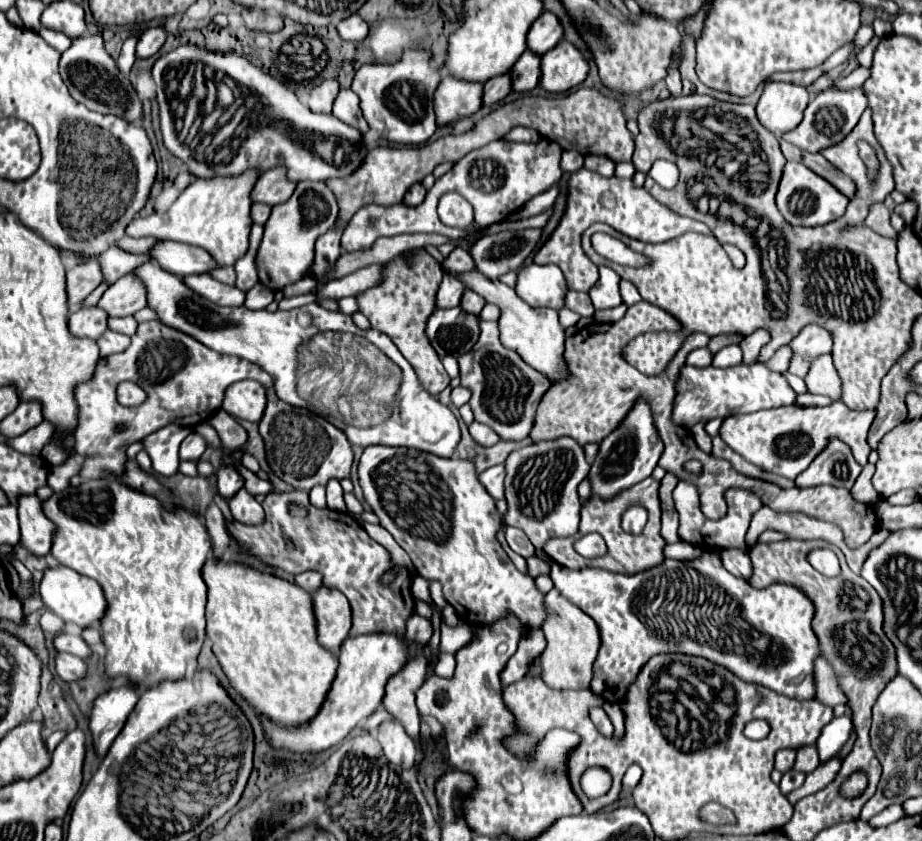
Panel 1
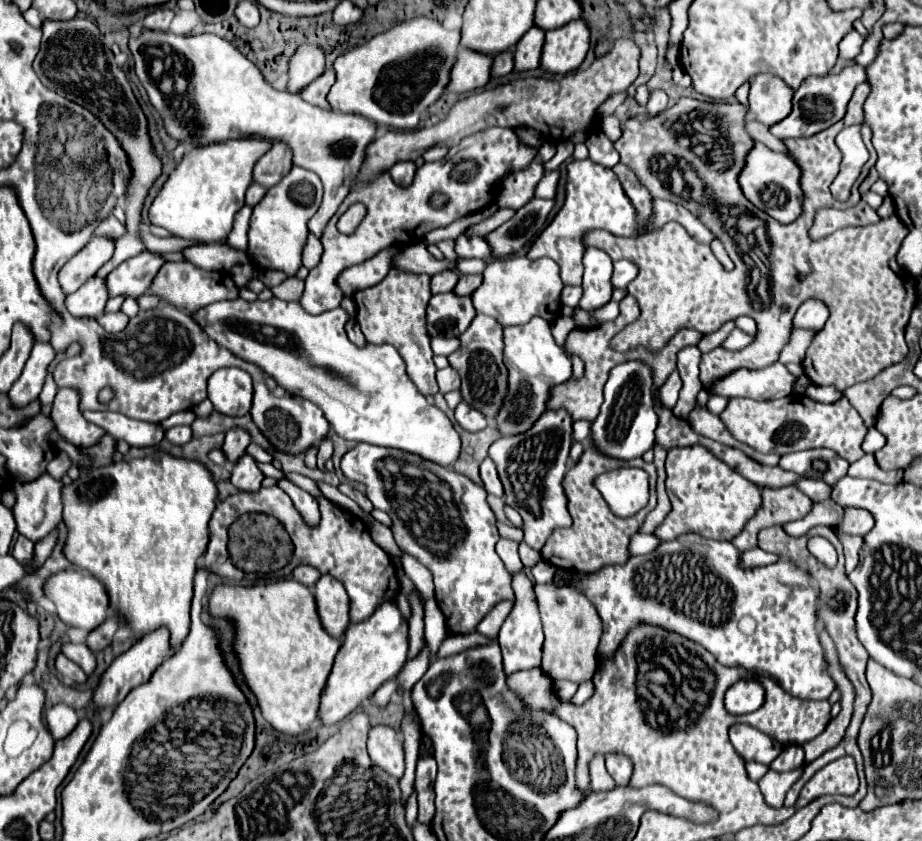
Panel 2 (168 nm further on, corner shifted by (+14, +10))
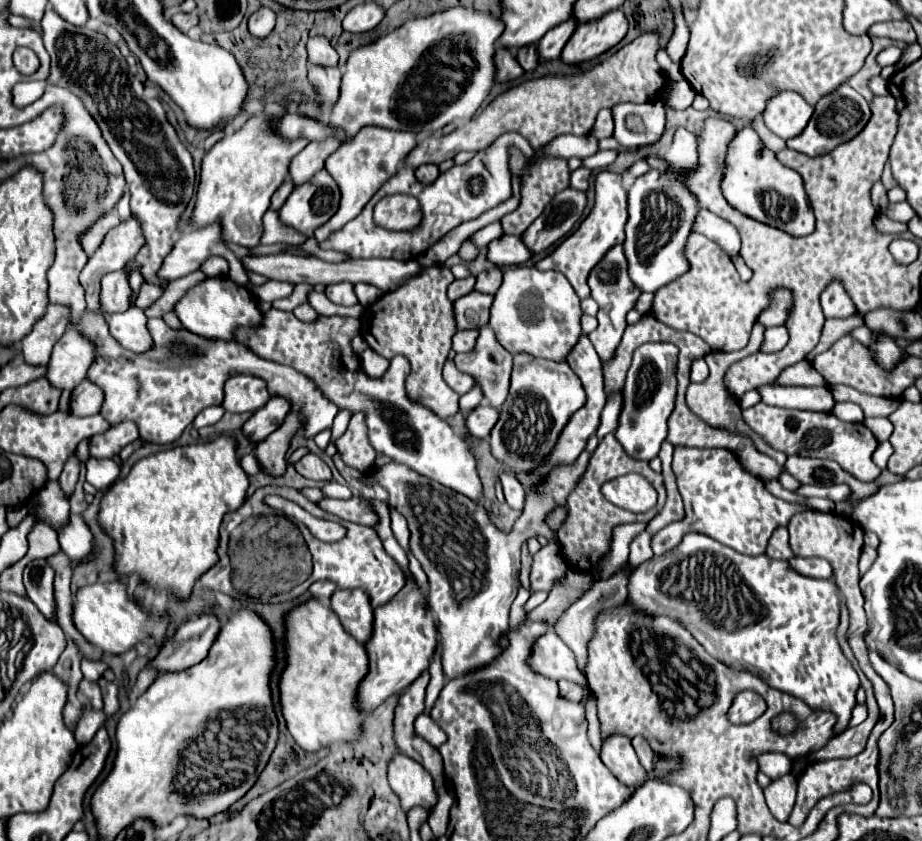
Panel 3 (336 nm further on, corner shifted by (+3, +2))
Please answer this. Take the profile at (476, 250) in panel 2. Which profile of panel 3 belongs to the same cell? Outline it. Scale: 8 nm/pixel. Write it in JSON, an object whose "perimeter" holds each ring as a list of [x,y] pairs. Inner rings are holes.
{"perimeter":[[[507,236],[489,242],[487,260],[495,266],[519,266],[531,258],[531,252],[525,248],[519,236]]]}

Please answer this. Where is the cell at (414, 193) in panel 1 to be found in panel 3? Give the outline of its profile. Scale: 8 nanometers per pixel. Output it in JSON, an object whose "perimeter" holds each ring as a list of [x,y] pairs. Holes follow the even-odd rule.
{"perimeter":[[[423,164],[415,170],[415,178],[421,182],[421,184],[431,184],[435,178],[439,176],[439,170],[435,164]]]}

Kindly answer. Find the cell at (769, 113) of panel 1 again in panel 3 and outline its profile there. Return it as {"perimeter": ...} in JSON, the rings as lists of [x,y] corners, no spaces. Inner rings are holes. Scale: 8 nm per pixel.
{"perimeter":[[[777,92],[767,100],[763,110],[765,124],[771,132],[789,140],[803,132],[809,118],[813,114],[813,106],[809,106],[797,92]]]}

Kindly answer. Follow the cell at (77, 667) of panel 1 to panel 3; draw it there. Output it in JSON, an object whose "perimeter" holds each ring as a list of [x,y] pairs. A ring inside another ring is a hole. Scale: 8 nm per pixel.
{"perimeter":[[[81,680],[79,682],[79,694],[81,696],[85,696],[89,702],[91,702],[91,706],[95,708],[95,710],[99,710],[99,708],[103,708],[103,700],[101,700],[101,690],[99,690],[99,686],[95,684],[95,682],[89,682],[89,680]]]}

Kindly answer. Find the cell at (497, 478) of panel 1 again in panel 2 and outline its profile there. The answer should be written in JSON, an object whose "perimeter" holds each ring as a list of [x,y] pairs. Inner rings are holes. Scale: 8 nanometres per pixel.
{"perimeter":[[[486,458],[486,460],[482,462],[482,466],[480,466],[480,476],[482,476],[482,482],[484,482],[486,492],[490,492],[490,494],[494,494],[494,496],[498,496],[498,498],[504,498],[504,488],[502,488],[502,484],[500,484],[498,474],[496,474],[496,466],[494,466],[494,462],[492,462],[490,458]]]}

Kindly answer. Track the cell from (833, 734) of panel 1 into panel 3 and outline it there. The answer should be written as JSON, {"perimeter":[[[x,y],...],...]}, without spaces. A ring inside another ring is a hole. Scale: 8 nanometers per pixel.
{"perimeter":[[[856,704],[852,710],[852,717],[850,719],[848,728],[861,724],[868,716],[867,707],[865,704]]]}

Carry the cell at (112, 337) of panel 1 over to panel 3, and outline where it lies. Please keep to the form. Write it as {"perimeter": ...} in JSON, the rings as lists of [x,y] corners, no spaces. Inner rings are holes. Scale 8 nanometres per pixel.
{"perimeter":[[[133,306],[127,312],[111,314],[107,318],[107,322],[109,322],[109,330],[111,330],[113,338],[117,338],[117,342],[121,342],[123,348],[141,352],[151,346],[151,336],[145,326],[147,318],[143,316],[141,308]]]}

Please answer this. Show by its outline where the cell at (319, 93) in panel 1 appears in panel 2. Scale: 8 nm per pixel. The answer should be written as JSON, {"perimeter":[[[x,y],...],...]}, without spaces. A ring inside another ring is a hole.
{"perimeter":[[[300,44],[290,58],[290,90],[300,92],[324,72],[324,50],[312,44]]]}

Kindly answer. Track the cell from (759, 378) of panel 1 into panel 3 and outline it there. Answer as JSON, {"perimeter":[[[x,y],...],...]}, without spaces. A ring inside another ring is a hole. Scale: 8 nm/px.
{"perimeter":[[[763,384],[757,388],[761,402],[779,408],[831,412],[835,400],[827,386],[779,386]]]}

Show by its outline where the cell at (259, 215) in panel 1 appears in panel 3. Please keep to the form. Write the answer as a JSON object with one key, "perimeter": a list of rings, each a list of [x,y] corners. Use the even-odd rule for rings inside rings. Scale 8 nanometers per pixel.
{"perimeter":[[[285,180],[277,190],[275,190],[275,194],[271,196],[271,208],[275,208],[275,210],[279,210],[281,206],[283,206],[283,202],[287,200],[287,196],[291,194],[291,190],[293,190],[293,184],[291,184],[291,180]]]}

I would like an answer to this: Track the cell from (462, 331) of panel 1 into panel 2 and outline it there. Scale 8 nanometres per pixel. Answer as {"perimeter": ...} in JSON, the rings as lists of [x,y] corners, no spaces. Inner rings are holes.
{"perimeter":[[[454,292],[448,294],[434,294],[428,304],[426,312],[426,326],[430,336],[446,336],[454,338],[460,336],[472,318],[476,316],[476,310],[472,306],[470,296],[456,296]]]}

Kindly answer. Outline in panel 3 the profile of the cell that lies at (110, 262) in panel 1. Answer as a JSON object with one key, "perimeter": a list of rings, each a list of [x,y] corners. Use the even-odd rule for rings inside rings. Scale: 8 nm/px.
{"perimeter":[[[209,258],[202,265],[200,270],[206,276],[226,276],[229,272],[229,266],[225,259],[221,261],[214,261],[213,258]]]}

